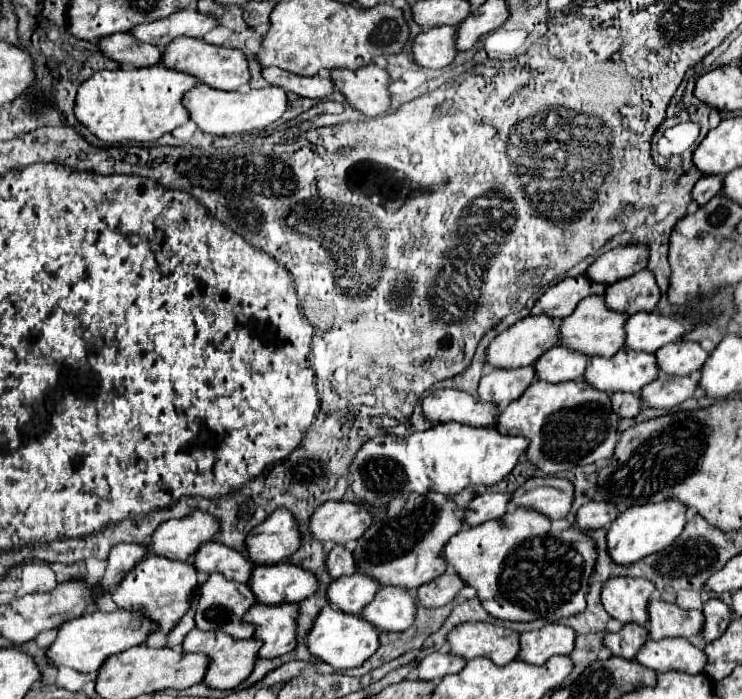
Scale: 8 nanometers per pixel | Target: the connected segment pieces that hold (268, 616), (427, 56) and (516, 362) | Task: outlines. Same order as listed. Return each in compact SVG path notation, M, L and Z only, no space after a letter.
M254 604L242 616L242 622L254 624L254 638L262 640L258 658L276 658L294 650L296 614L298 604L278 604L278 606Z
M438 26L422 32L412 42L412 52L416 64L424 68L446 68L454 62L458 48L456 48L456 32L454 26Z
M526 316L522 320L518 320L516 324L512 324L510 328L506 328L504 332L500 332L490 346L486 348L486 362L492 368L522 368L522 366L530 366L534 364L542 352L550 350L552 346L556 346L558 340L558 328L556 322L548 316Z

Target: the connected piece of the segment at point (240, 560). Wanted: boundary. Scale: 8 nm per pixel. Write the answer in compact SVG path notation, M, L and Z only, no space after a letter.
M220 542L202 544L192 556L192 564L198 572L206 574L218 572L236 582L246 582L254 570L254 564L244 554Z

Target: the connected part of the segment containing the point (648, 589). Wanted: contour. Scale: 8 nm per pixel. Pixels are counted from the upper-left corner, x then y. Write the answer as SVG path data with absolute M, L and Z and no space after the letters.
M610 578L602 588L602 604L606 612L626 622L648 626L648 602L654 592L654 584L646 578Z

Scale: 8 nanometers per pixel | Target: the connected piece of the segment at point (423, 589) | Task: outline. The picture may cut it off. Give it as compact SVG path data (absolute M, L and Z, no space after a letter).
M442 574L434 578L428 584L422 584L416 592L418 606L424 608L436 608L452 602L452 598L458 594L458 590L464 588L464 582L456 574Z

